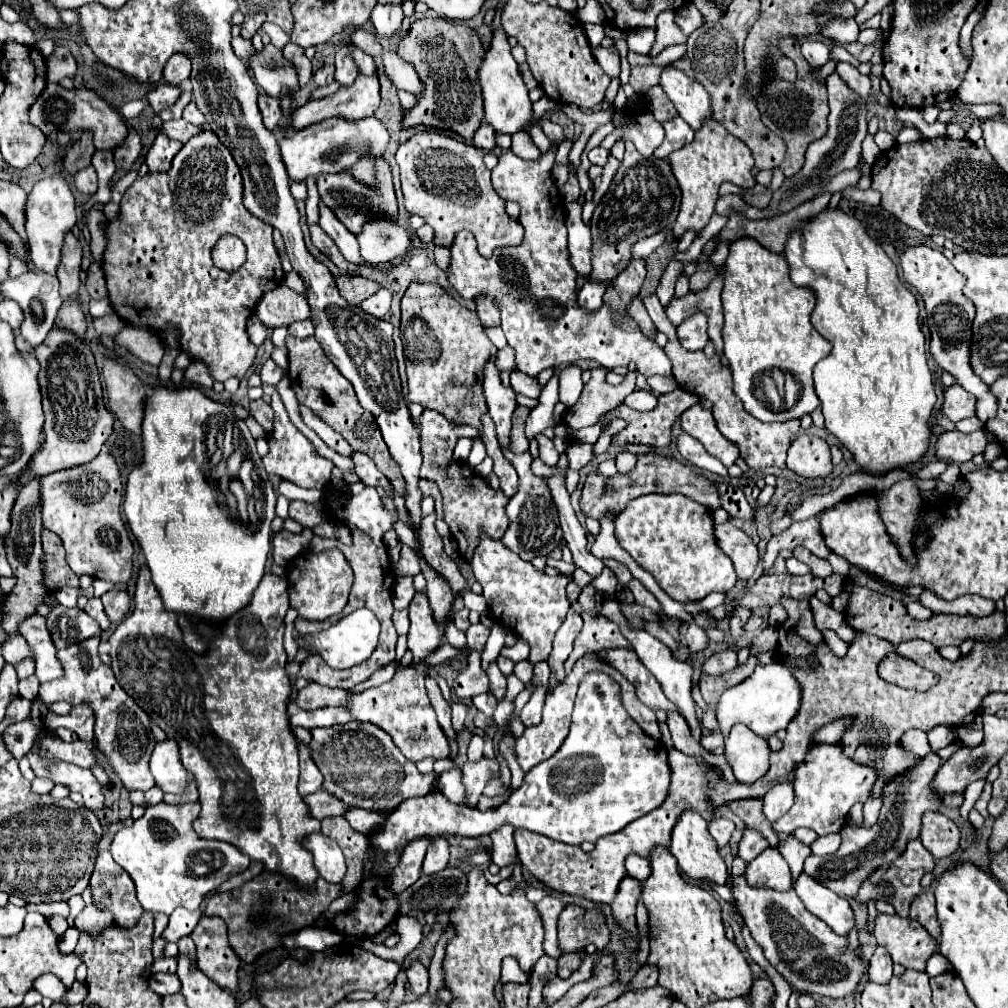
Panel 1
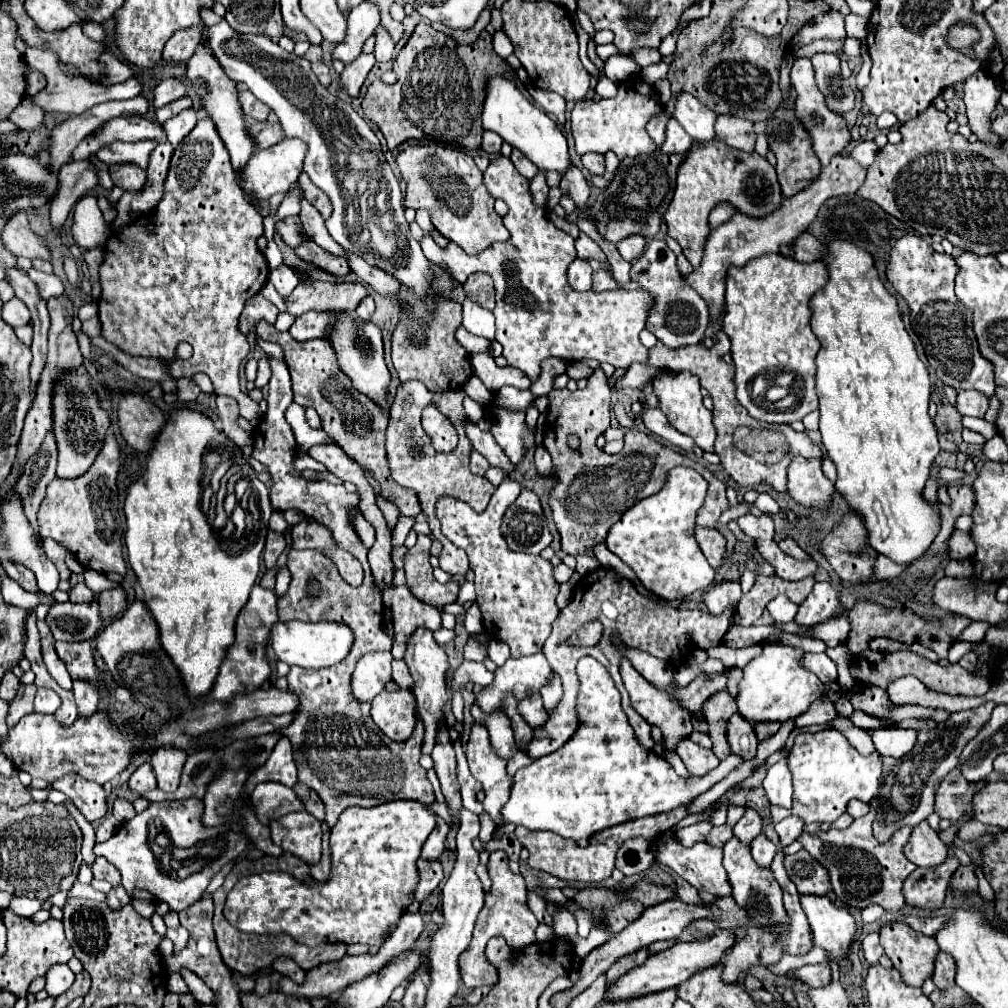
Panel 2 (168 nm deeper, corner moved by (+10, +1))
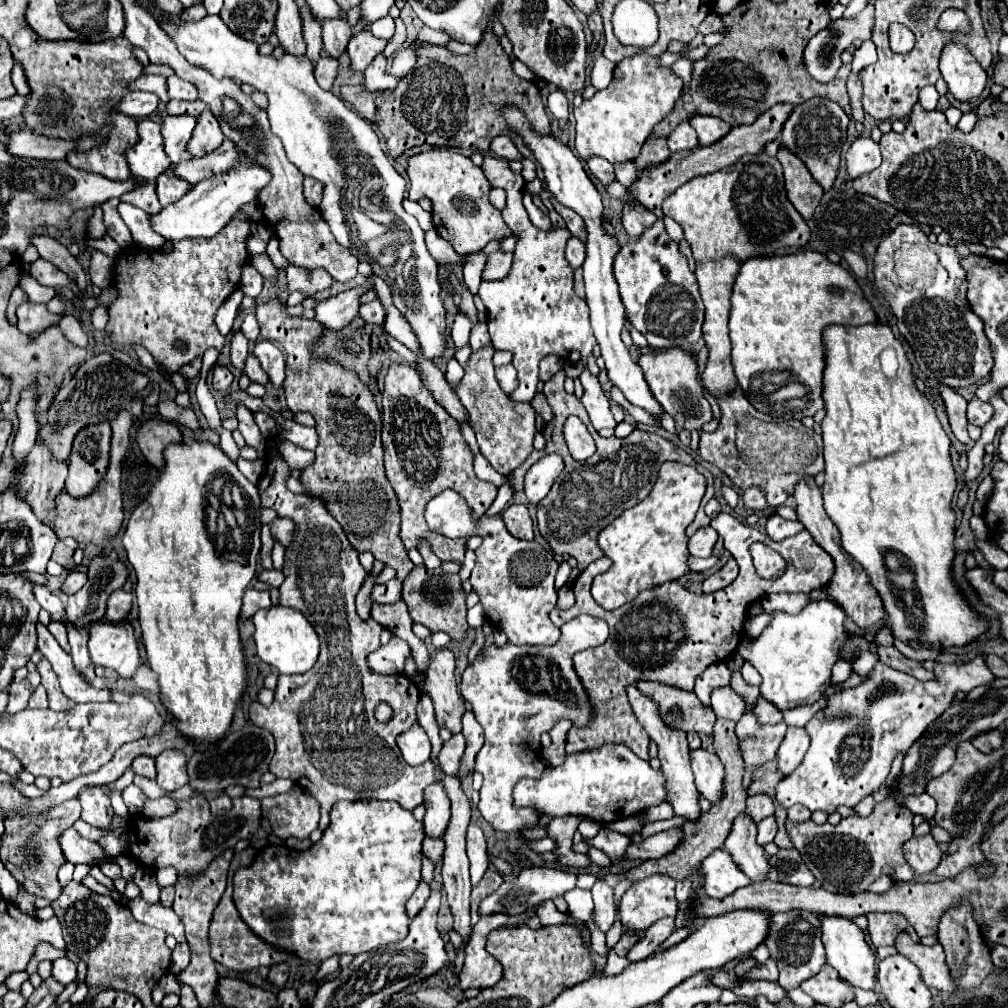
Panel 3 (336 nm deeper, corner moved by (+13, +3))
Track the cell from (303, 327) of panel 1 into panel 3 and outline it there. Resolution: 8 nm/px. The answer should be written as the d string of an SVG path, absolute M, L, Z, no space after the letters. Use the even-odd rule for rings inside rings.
M374 273L368 275L364 285L348 289L348 291L342 291L342 293L338 293L338 295L326 299L326 301L320 301L316 305L316 317L314 319L318 323L334 329L334 331L340 331L344 325L348 325L358 315L360 295L374 289L372 279L374 279Z

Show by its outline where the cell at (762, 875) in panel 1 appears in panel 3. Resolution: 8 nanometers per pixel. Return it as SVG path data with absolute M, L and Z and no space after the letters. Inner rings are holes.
M770 815L770 817L762 819L762 821L758 823L758 843L760 843L760 845L766 845L766 843L770 843L770 841L774 839L776 831L778 831L776 815Z

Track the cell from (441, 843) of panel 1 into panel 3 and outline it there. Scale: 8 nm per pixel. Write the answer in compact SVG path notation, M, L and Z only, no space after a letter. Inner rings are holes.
M436 781L424 789L424 805L426 805L424 817L426 835L442 837L450 819L450 799L446 795L442 781Z

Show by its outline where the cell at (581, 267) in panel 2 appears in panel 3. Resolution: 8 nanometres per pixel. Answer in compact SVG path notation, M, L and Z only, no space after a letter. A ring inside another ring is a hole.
M572 235L572 239L568 239L568 245L566 245L566 259L568 263L576 269L576 267L582 267L584 263L584 243Z

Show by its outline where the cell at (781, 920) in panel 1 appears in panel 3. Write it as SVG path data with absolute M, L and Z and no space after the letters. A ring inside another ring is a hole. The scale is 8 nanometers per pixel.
M744 811L736 817L732 823L732 829L724 843L726 851L734 857L736 865L754 881L760 883L768 875L768 859L764 855L764 849L756 841L756 823L752 817Z

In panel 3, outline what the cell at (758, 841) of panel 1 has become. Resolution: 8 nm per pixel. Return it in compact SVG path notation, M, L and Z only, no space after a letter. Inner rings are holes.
M754 795L754 797L748 797L746 801L746 811L752 815L752 819L758 823L762 821L764 817L772 815L774 813L774 799L768 797L768 795Z

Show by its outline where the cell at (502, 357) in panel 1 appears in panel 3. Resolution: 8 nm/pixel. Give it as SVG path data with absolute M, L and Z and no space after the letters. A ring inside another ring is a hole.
M476 323L470 331L470 345L474 351L478 351L480 347L488 345L490 343L490 337L488 337L488 329L486 329L486 323Z

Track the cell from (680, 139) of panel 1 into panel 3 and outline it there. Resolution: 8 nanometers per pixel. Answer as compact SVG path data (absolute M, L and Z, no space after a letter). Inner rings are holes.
M680 123L680 127L676 127L676 131L672 131L672 135L668 137L668 149L672 153L682 149L694 149L698 145L698 135L690 123Z

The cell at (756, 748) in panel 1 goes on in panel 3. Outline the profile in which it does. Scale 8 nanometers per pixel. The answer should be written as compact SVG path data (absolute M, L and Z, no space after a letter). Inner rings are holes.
M718 687L712 691L710 697L716 717L740 721L740 717L744 715L744 699L738 693L734 693L732 687Z

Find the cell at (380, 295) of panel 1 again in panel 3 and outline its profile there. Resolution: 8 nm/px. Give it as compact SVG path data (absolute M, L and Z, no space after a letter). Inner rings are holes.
M372 301L372 303L366 303L366 305L360 305L360 317L366 323L372 323L372 325L382 327L384 325L386 311L384 311L384 307L378 301Z

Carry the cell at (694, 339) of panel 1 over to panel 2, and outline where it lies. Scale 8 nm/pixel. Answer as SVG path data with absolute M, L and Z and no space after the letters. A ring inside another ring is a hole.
M651 239L647 243L639 261L635 261L635 265L631 265L631 279L637 281L645 291L653 293L657 299L657 305L651 311L651 319L647 321L647 329L661 343L665 343L671 349L701 343L705 329L707 329L707 321L709 321L707 303L697 293L693 293L693 289L689 285L685 285L677 265L675 265L675 253L667 247L665 241Z

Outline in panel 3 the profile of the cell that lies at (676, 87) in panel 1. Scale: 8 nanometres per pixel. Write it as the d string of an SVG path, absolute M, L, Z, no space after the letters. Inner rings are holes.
M694 115L690 119L692 127L698 133L700 145L714 145L716 141L720 141L732 127L728 123L724 123L722 119L716 117L708 117L708 115Z

